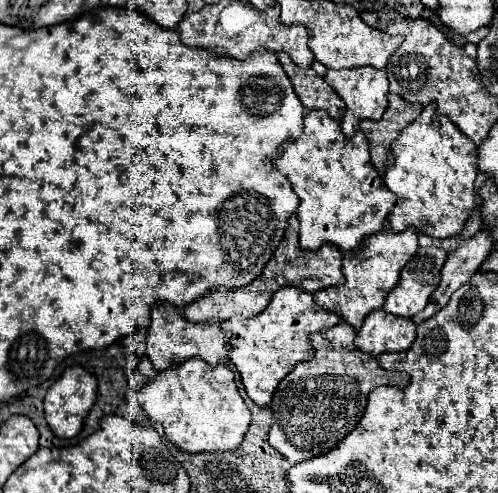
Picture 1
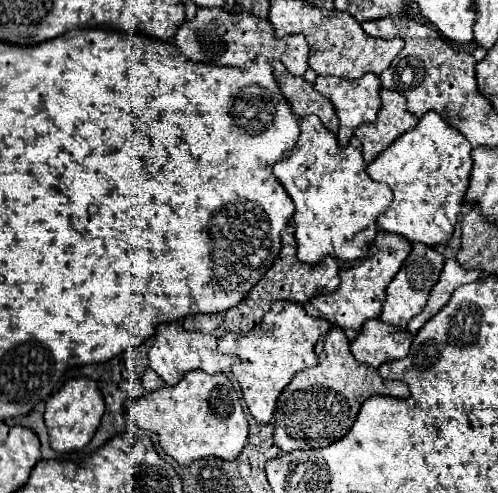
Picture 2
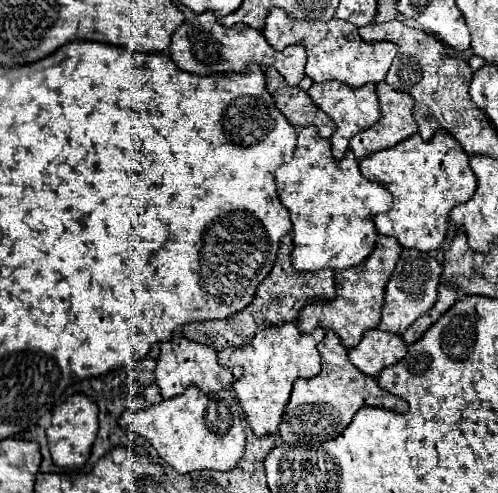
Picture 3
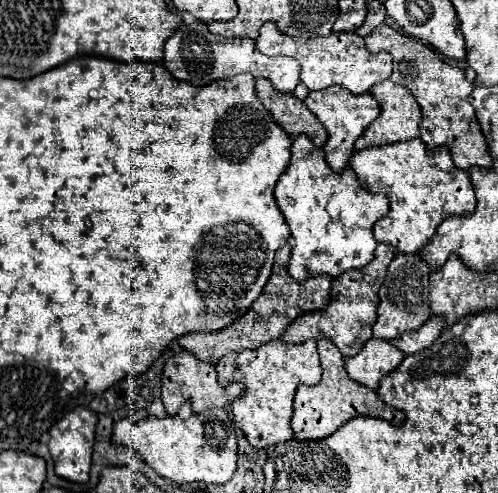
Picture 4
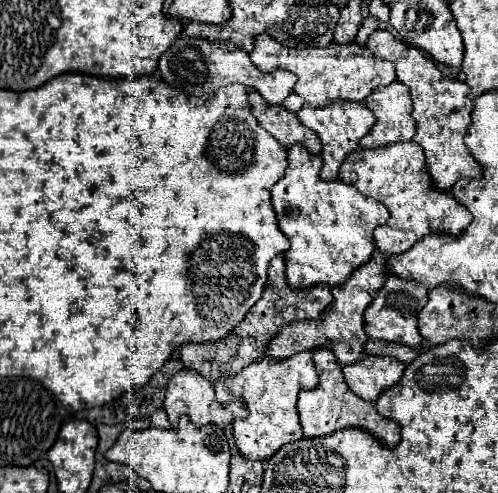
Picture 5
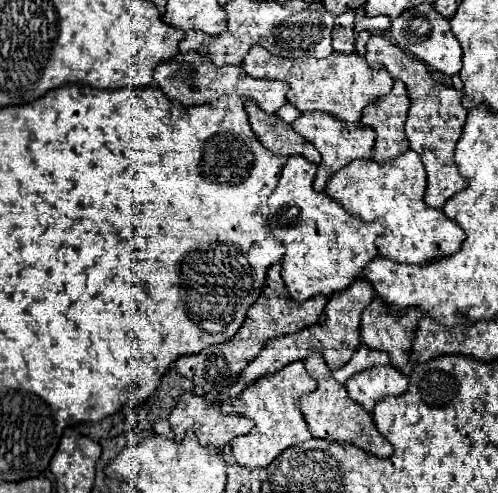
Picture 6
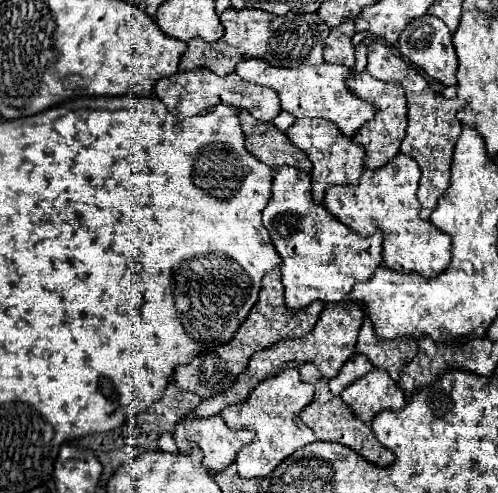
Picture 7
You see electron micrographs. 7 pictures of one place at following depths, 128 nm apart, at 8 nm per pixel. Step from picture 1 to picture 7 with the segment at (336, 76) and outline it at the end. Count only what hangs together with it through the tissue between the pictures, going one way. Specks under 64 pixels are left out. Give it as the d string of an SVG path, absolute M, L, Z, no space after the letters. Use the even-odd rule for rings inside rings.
M296 120L288 130L286 130L288 140L300 148L304 154L308 154L312 162L312 198L316 204L322 204L324 192L328 186L348 186L348 184L358 184L360 174L364 172L362 160L364 152L354 144L350 138L340 134L336 126L328 120Z

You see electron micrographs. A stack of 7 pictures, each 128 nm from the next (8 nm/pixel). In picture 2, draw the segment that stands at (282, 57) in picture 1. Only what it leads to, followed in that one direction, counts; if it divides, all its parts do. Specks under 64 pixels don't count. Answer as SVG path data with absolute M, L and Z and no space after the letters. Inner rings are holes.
M278 60L272 62L272 70L274 70L274 78L280 84L280 90L284 94L284 98L288 100L292 114L298 118L316 114L322 124L330 130L330 132L338 132L338 116L334 112L332 102L328 102L328 98L324 98L320 92L316 92L312 88L310 82L306 82L300 76L292 76L290 72L286 72L284 64L280 64Z

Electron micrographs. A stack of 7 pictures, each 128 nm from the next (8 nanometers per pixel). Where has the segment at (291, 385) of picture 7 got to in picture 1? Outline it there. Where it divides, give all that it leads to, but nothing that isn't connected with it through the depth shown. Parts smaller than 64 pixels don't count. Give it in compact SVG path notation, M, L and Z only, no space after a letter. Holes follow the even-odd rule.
M288 286L280 288L272 302L254 318L232 316L220 324L224 332L230 332L230 362L240 372L240 380L248 398L258 406L268 406L278 384L288 376L298 362L306 362L314 356L314 348L310 344L310 334L332 328L342 318L338 314L330 314L314 304L314 296L302 292L300 288Z

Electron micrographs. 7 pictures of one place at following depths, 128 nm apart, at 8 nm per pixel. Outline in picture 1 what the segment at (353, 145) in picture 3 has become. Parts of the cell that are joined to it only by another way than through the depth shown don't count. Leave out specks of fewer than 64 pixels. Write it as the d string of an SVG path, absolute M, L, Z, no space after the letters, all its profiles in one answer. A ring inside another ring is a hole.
M388 92L388 108L384 116L376 122L364 120L360 122L360 132L368 138L370 144L370 162L376 168L376 172L384 172L388 164L388 150L390 144L398 138L398 132L402 132L412 120L418 118L422 112L422 104L408 104L400 96Z

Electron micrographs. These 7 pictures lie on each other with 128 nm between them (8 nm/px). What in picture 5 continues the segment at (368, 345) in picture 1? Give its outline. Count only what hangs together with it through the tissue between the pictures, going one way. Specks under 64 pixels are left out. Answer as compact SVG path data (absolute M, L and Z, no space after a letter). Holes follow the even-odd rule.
M364 356L362 360L344 368L344 378L348 388L368 400L374 402L386 388L396 386L402 380L406 364L388 356Z

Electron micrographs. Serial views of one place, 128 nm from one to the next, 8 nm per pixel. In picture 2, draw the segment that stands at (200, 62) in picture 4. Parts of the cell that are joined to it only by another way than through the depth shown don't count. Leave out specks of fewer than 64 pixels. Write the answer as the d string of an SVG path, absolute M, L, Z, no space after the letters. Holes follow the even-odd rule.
M200 8L194 20L186 20L176 36L174 44L192 62L214 64L214 66L236 66L248 68L258 62L272 62L280 60L292 76L302 76L308 70L308 44L304 36L284 36L274 38L272 24L264 18L256 18L252 14L230 14L222 8ZM204 32L204 34L198 34ZM264 56L264 57L263 57Z

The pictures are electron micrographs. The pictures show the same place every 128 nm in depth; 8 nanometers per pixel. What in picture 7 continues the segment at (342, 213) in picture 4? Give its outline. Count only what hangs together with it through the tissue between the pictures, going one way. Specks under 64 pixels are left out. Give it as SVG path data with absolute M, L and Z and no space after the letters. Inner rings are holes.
M284 166L278 170L278 174L274 174L272 196L262 212L262 222L270 232L272 246L282 258L280 272L282 272L284 300L286 300L286 308L290 310L306 308L314 300L320 300L324 304L344 302L356 282L364 282L372 278L372 272L376 272L376 268L382 266L382 234L376 232L374 236L362 238L350 232L350 228L344 226L340 220L332 218L332 214L324 206L316 206L310 194L310 174L298 172L298 168Z

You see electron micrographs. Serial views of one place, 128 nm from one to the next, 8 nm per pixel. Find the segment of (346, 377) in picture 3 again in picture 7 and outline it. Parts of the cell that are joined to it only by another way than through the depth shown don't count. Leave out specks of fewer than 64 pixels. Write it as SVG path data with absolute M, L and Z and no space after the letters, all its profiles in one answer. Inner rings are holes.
M310 362L308 364L302 364L298 368L300 372L300 378L306 380L308 384L314 386L314 400L312 404L308 404L302 412L300 412L300 420L314 430L316 434L316 440L326 440L326 442L338 442L338 444L344 444L348 448L352 448L354 452L358 452L364 460L376 464L376 466L390 466L394 462L394 454L390 450L386 450L374 436L374 432L370 430L368 424L364 424L362 420L358 420L350 408L342 402L340 396L332 396L330 390L328 390L328 380L324 380L318 372L316 366L312 366Z

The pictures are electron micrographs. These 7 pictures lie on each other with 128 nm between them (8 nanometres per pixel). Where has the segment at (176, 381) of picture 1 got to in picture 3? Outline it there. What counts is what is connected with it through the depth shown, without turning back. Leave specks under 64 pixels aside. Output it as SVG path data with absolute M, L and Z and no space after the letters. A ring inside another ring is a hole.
M188 388L180 396L162 400L146 410L131 412L125 410L119 420L124 430L146 438L158 452L158 456L172 466L178 474L190 474L194 470L232 470L244 452L244 428L242 428L242 408L234 400L232 390L220 390L210 396L202 394L198 388Z

